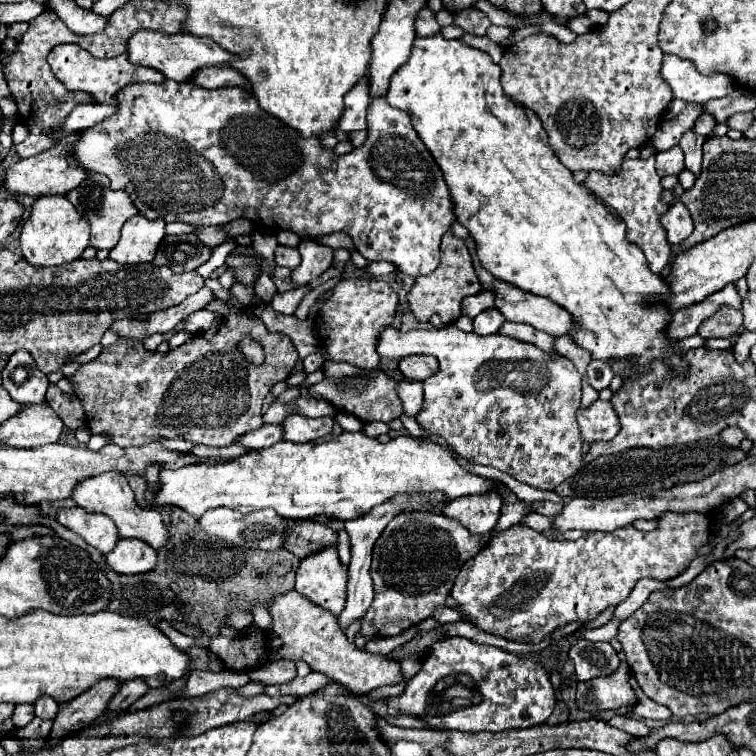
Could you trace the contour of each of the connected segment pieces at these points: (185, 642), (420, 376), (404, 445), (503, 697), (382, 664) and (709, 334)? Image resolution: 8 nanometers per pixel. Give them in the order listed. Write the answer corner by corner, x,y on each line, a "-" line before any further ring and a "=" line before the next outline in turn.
160,621
158,627
160,627
160,631
166,633
166,636
171,640
171,642
182,651
190,651
193,647
201,647
192,637
186,636
175,628
170,627
166,621
=
418,355
418,357
404,357
400,361
400,371
406,379
414,379
414,381
424,381
428,377
432,377
436,371
438,371
438,361
434,357
424,357
424,355
=
364,433
328,435
308,443
280,441
228,463
188,465
176,471
162,469
160,483
162,489
156,493
154,505
176,505
196,517
202,517
208,509
228,507
240,513
274,509
288,519
308,519
324,513
340,521
358,519
372,507
400,493
440,491
452,501
462,495
488,493
498,487
496,481
464,469
448,447
416,437
396,437
388,443
380,443
=
446,637
432,645
424,667
414,675
404,695
388,699
390,715
410,713
434,729
506,731
546,723
556,705
554,689
540,665
498,647
476,645
462,637
=
290,591
288,595
278,595
272,599
272,607
268,607
268,611
274,619
272,631
284,641
284,647
278,649
284,659
304,659
312,671
328,675
356,695
366,695
378,687
404,681
398,661
388,659
388,655
376,655
368,653
366,649
358,649
354,641
348,641
344,631
338,627
338,619
330,611
308,603
300,593
=
722,307
714,319
708,319
708,323
700,325
698,335
702,339
712,339
712,337
732,337
738,327
742,325
742,311
730,309
730,307

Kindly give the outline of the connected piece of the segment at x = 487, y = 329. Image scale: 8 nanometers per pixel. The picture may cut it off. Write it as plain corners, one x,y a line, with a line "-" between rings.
492,307
474,317
474,333
476,335
492,335
498,331
498,327
502,327
504,321
506,321
504,315
500,315
500,311
496,311

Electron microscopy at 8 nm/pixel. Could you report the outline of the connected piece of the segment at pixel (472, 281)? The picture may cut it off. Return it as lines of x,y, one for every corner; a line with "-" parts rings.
446,233
442,237
440,255
442,255
440,257
440,265
430,275
420,275
416,279
412,291
408,293
408,301
410,301
412,313
414,313
414,317
418,321
428,321
432,315
438,315
444,325
450,325
460,317
462,299
468,297
468,295
480,293
482,287
478,283
478,277
476,277
474,267
472,267
470,253
468,253
468,249
466,249
462,239
454,237
452,233

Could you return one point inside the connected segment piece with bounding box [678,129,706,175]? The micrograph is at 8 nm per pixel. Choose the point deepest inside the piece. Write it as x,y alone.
691,144

